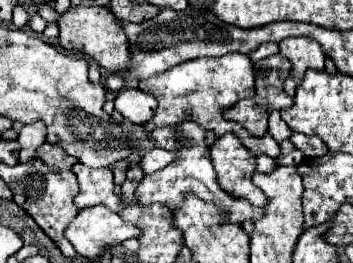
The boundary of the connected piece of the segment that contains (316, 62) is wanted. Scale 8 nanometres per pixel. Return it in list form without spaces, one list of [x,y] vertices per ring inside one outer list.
[[[285,38],[283,42],[279,42],[281,54],[289,58],[291,62],[291,74],[287,76],[283,88],[289,96],[295,96],[295,88],[301,84],[303,80],[303,72],[305,70],[323,70],[325,68],[325,54],[319,46],[317,40],[311,38]]]

